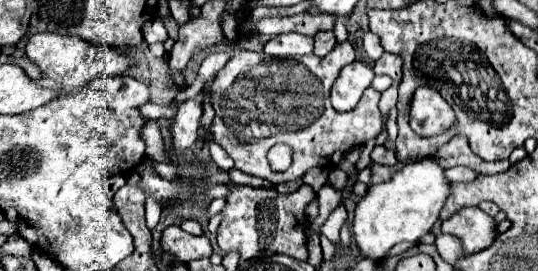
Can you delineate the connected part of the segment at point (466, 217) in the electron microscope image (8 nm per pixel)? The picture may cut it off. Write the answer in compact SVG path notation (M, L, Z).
M462 207L442 223L444 233L452 233L462 239L466 255L476 253L478 249L486 249L486 245L492 245L496 237L494 227L496 225L492 217L482 213L482 209L478 207Z

